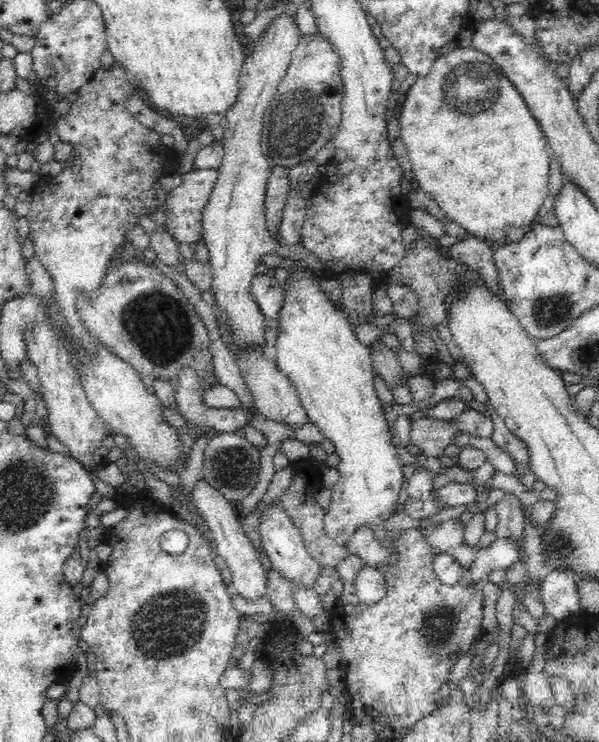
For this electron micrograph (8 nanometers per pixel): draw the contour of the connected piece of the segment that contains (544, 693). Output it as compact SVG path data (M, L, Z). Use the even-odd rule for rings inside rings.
M536 654L534 656L534 664L524 669L521 676L525 694L529 698L529 704L534 706L541 706L548 710L554 704L554 695L552 695L551 678L544 671L546 665L546 658Z

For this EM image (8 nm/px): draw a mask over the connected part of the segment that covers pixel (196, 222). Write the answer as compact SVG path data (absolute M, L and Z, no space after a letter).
M193 169L187 174L181 175L182 183L177 188L166 191L166 200L159 210L166 214L165 228L173 236L177 244L192 244L192 242L202 242L202 208L206 206L212 195L214 186L219 178L218 170Z

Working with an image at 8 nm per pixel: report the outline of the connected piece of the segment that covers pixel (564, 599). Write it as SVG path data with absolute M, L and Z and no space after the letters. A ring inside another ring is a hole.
M568 567L548 570L545 579L539 586L545 613L554 617L557 622L572 618L574 610L579 609L578 582L581 580L582 576L576 576L574 570L568 569Z

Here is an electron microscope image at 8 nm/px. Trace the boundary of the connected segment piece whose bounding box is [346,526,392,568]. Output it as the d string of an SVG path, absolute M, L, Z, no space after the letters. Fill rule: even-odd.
M360 526L358 532L350 536L346 547L351 554L359 556L364 565L372 568L390 562L392 558L390 546L385 548L385 546L381 546L381 542L375 541L373 530L367 526Z

